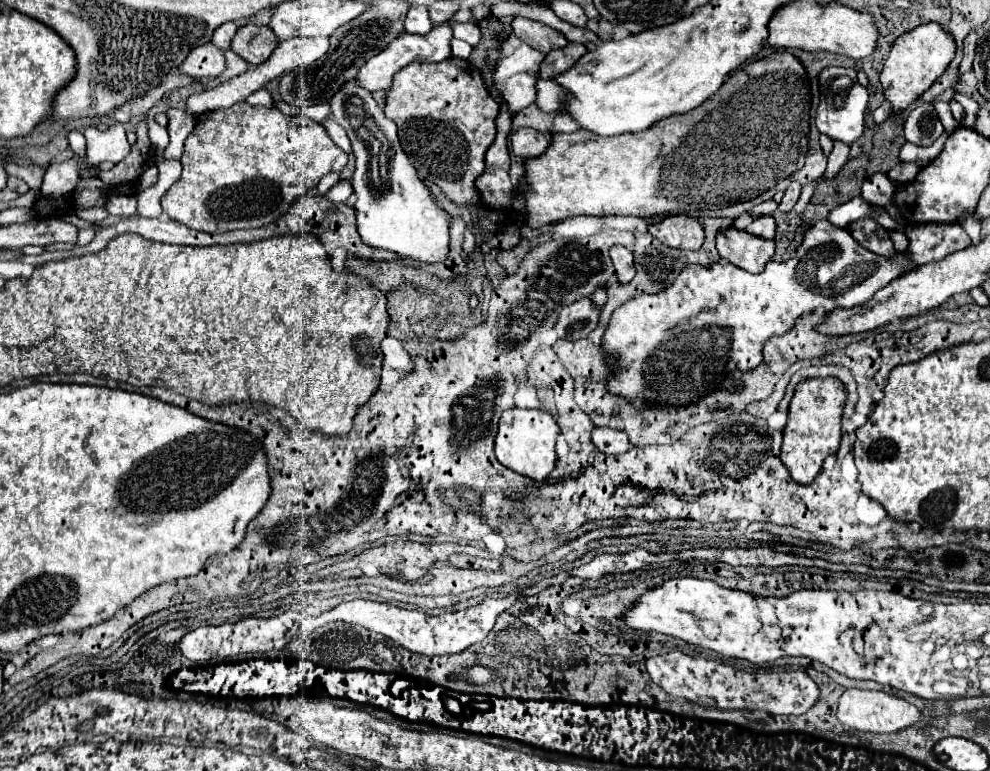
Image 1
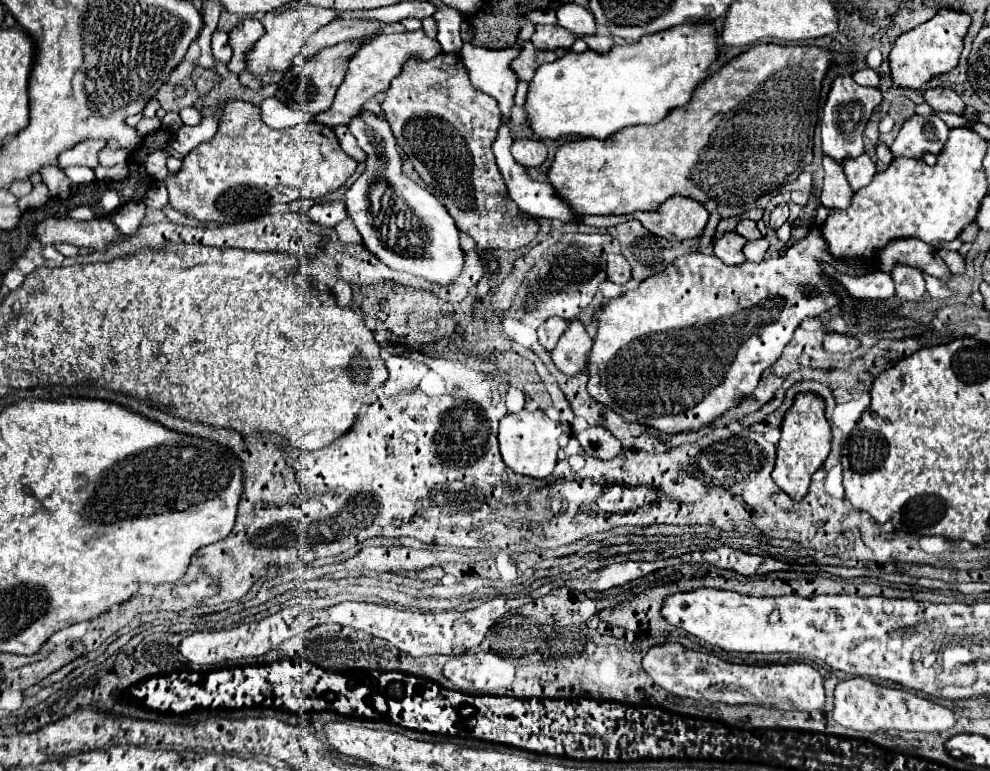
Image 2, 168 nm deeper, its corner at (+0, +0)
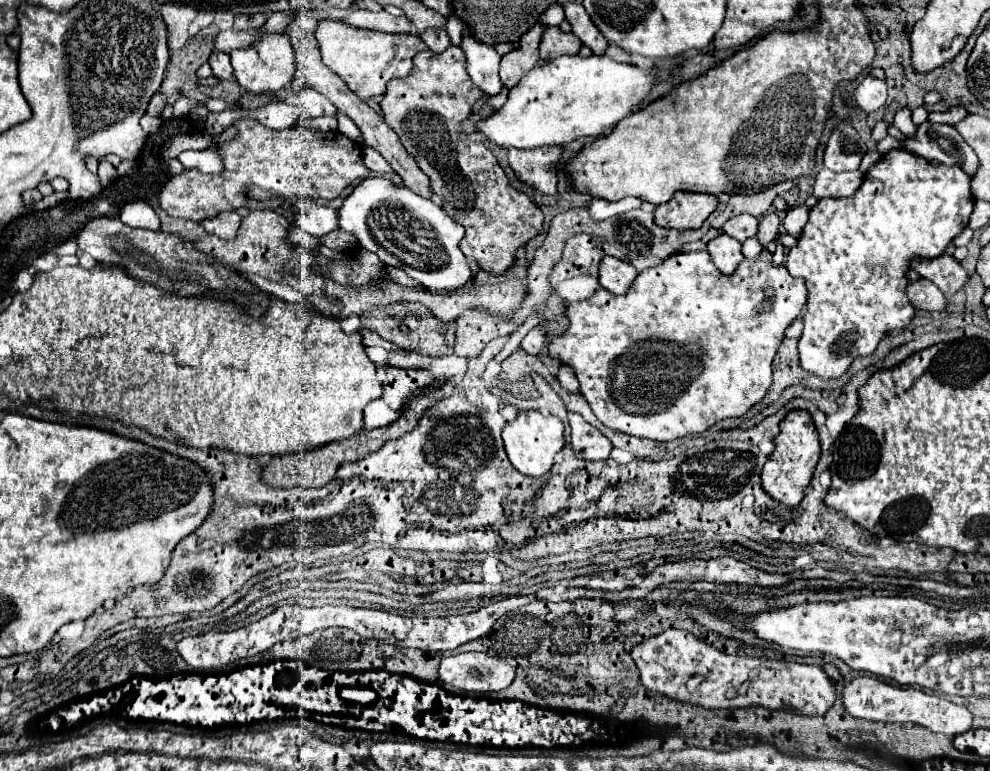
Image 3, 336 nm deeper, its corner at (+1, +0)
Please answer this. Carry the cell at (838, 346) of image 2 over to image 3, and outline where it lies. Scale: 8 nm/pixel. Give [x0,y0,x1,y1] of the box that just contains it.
[786,149,974,379]

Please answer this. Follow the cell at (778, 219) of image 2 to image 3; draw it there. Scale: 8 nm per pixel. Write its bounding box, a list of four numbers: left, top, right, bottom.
[756,213,780,247]

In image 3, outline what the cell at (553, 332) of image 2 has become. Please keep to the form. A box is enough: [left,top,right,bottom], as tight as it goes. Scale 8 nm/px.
[522,327,546,355]

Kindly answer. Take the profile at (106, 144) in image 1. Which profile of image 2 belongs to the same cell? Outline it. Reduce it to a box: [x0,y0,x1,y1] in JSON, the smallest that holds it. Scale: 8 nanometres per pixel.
[99,147,129,167]

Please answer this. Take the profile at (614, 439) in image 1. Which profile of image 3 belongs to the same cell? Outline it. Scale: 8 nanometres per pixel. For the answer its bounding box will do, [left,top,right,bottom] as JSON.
[568,413,612,461]

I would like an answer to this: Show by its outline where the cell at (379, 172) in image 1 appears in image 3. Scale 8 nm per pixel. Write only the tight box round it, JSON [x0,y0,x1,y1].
[338,177,472,291]

